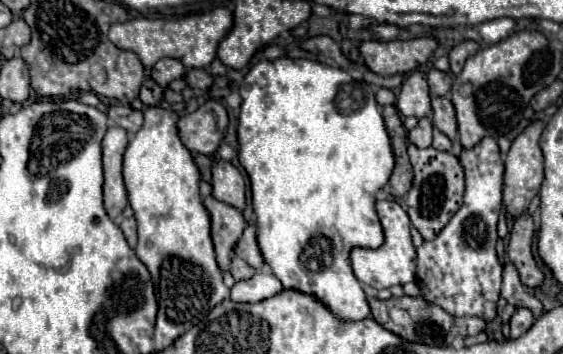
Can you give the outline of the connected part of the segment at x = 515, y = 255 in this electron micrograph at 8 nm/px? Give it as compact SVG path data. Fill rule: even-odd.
M527 213L521 215L513 223L509 235L511 237L509 237L509 245L507 245L507 257L515 265L519 277L521 277L521 283L531 289L539 287L543 283L543 273L537 267L537 263L533 259L533 251L531 251L533 235L535 235L535 225L533 225L531 215L527 215Z

